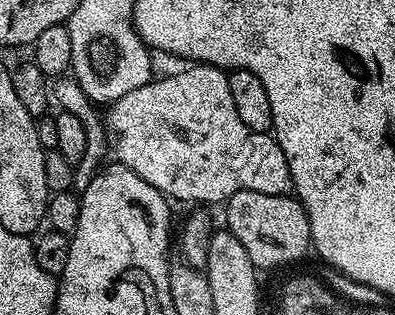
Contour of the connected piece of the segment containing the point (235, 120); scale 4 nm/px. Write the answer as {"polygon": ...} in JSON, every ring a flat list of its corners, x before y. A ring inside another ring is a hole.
{"polygon":[[194,63,192,66,185,66,182,72,177,72,174,76,165,76,162,80,154,78,148,84,139,86,139,90,131,90,131,94,123,94,123,98,114,100,112,104,104,109,104,112,105,136,109,139,109,144,113,147,114,154,117,155,114,156,116,163,129,168,135,174,139,174,139,178,143,178,143,182,155,186,155,190,159,190,162,196,170,201,190,200,193,206,209,206,205,204,219,203,218,205,220,205,222,202,228,202,235,193,243,190,255,190,259,194,275,194,276,196,288,196,293,192,291,170,287,166,287,158,283,154,283,150,269,132,251,130,251,126,246,126,243,118,239,118,239,114,235,111,235,101,231,98,229,77,222,69,213,68,209,64,198,63]]}

